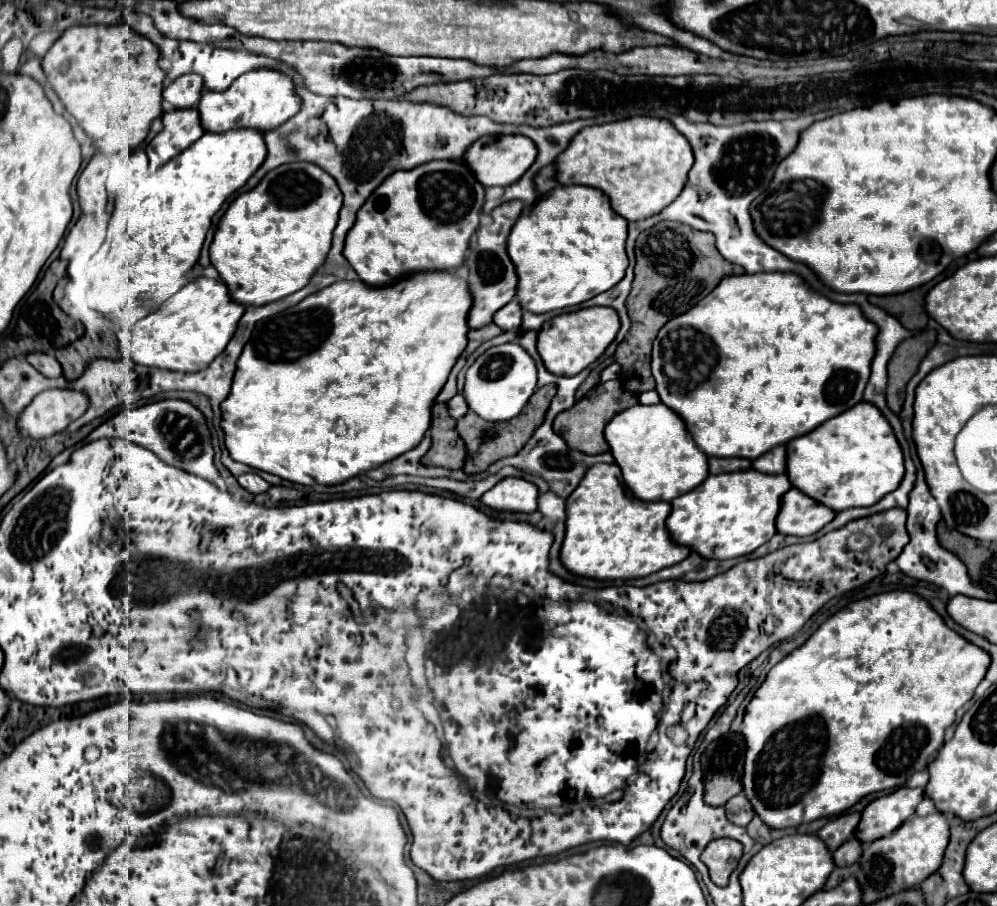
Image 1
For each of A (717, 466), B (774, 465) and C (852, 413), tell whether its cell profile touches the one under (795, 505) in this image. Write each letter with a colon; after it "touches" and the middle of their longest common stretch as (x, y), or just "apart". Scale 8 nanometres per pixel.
A: apart
B: apart
C: touches (815, 499)

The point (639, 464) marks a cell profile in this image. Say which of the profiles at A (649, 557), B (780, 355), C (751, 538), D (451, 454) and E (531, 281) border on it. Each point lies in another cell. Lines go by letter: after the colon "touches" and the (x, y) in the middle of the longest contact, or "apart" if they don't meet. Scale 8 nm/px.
A: touches (632, 492)
B: touches (686, 426)
C: touches (690, 489)
D: apart
E: apart

